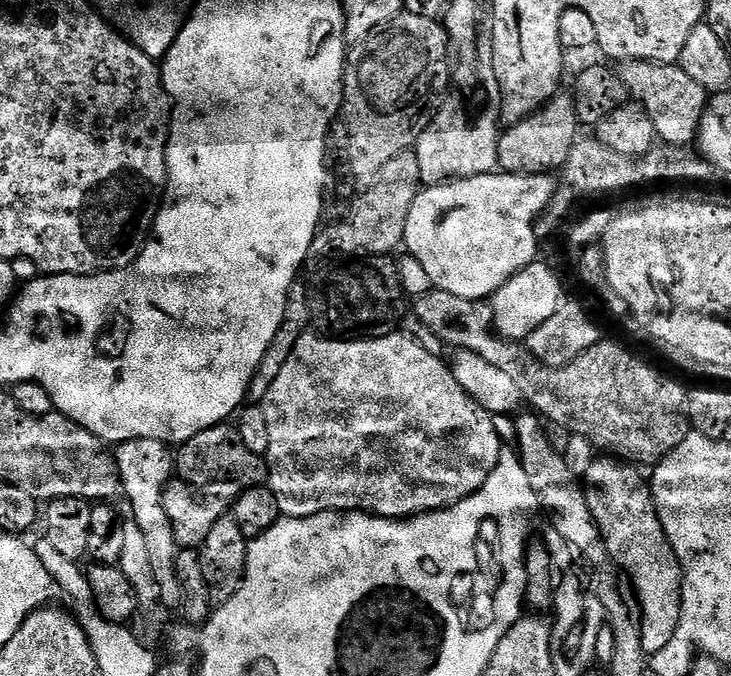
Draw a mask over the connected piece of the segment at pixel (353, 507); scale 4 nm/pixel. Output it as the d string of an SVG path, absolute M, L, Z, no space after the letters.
M309 330L294 346L286 366L278 373L274 386L262 401L266 414L266 426L270 429L270 450L266 457L269 468L267 487L278 498L281 517L306 518L319 512L366 512L370 516L385 516L387 520L406 520L410 516L421 516L424 512L438 512L449 508L482 490L486 478L498 466L502 441L494 428L493 413L488 412L454 378L451 367L444 364L432 352L427 352L416 340L408 336L383 336L377 340L341 340L329 338Z

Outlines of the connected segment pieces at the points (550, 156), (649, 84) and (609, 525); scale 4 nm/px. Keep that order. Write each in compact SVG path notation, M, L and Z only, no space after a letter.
M558 94L534 115L522 122L511 125L500 137L496 163L499 171L509 172L515 176L543 176L555 173L555 168L563 169L572 159L572 148L578 139L576 128L581 122L576 116L571 95Z
M630 60L619 69L619 74L628 87L629 97L650 114L656 135L663 143L688 146L697 139L700 119L704 116L710 96L690 78L690 74L686 74L686 70L674 64Z
M597 458L582 478L590 514L596 520L600 537L613 565L632 579L636 587L638 623L642 650L651 657L674 638L680 621L680 564L662 530L662 522L652 501L651 487L635 467L616 458Z

